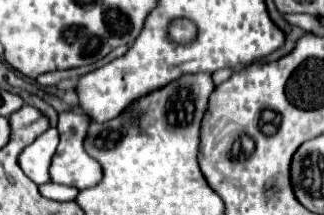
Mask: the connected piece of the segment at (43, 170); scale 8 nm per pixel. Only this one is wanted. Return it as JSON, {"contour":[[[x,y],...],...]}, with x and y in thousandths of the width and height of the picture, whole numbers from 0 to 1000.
{"contour":[[[157,591],[145,600],[133,628],[120,628],[65,721],[59,721],[59,767],[77,795],[77,814],[114,851],[114,860],[139,860],[157,851],[157,814],[151,814],[151,758],[176,702],[176,600]]]}

